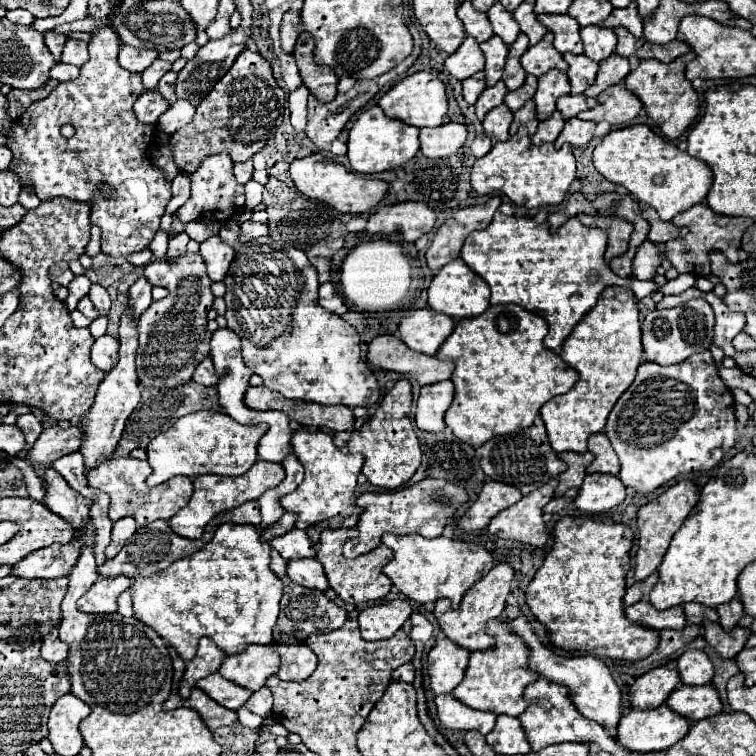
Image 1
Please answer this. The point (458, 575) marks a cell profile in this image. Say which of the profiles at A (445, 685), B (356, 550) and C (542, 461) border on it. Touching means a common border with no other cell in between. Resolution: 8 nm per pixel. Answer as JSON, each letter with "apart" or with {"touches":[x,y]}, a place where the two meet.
{"A":"apart","B":{"touches":[409,533]},"C":"apart"}

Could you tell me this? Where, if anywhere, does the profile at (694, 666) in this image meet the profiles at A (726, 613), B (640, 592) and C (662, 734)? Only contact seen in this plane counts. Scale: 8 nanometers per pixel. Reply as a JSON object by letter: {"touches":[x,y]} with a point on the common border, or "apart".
{"A":"apart","B":"apart","C":"apart"}

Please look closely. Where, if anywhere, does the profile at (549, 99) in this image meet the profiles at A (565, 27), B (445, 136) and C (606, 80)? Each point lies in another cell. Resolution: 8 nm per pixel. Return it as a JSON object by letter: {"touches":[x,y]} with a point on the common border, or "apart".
{"A":"apart","B":"apart","C":"apart"}

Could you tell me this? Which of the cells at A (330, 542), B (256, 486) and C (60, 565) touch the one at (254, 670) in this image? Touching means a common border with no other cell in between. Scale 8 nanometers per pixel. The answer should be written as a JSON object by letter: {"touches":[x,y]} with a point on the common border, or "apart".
{"A":"apart","B":"apart","C":"apart"}

